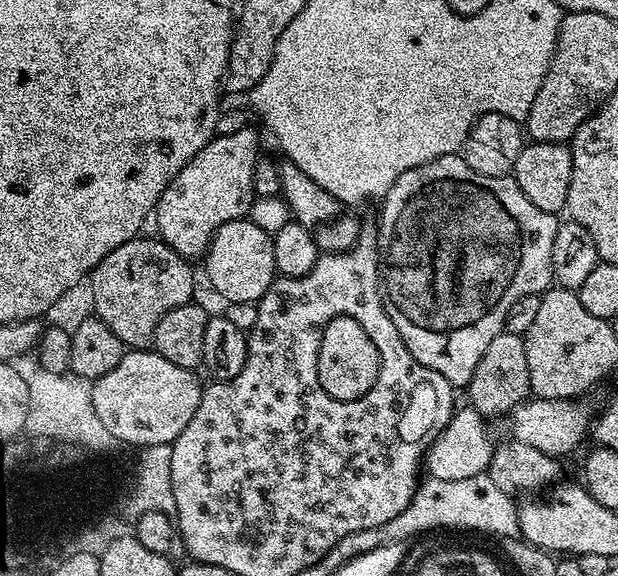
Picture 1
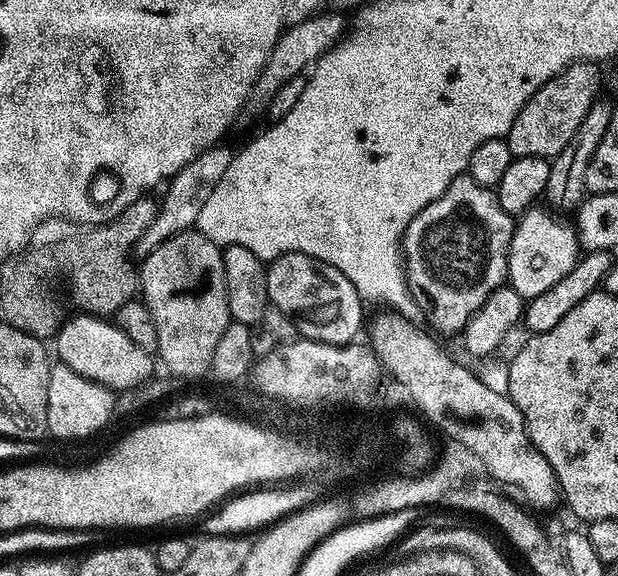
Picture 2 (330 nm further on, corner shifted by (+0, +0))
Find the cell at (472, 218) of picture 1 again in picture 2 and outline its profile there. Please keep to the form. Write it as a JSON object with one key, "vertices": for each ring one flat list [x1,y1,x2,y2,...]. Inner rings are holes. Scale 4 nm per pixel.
{"vertices":[[465,174,454,178,450,186,430,206,426,206,406,226,402,241,402,265,404,279,408,284,411,303,420,307,422,315,428,319,427,327,433,333,463,333,470,318,490,298,494,289,505,283,508,274,508,247,512,237,514,217,498,202,495,191,482,187]]}

